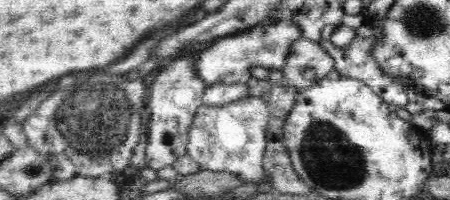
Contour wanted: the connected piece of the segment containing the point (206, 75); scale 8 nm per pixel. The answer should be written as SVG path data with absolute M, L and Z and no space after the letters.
M271 23L251 27L237 35L231 35L213 42L200 54L194 56L193 71L195 71L197 78L206 85L223 83L247 86L249 78L252 77L249 73L252 66L281 69L287 46L299 37L301 37L301 31L291 23Z

